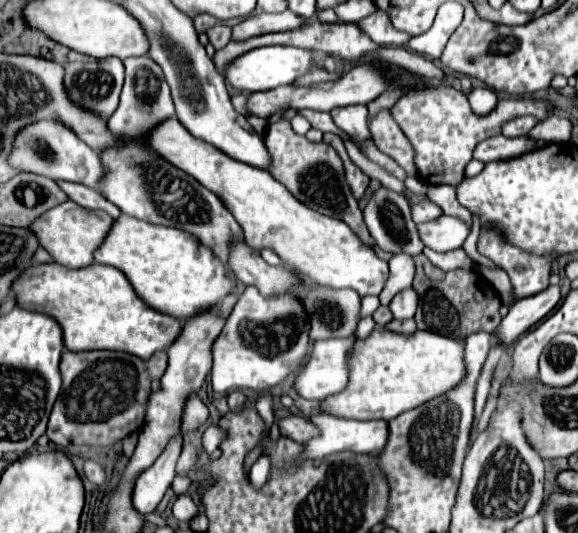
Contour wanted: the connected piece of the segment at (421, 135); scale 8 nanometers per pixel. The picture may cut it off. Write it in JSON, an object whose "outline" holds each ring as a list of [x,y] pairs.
{"outline":[[[441,84],[437,88],[411,90],[405,96],[401,96],[399,102],[391,108],[395,122],[399,124],[399,128],[403,130],[403,134],[407,136],[415,150],[415,166],[419,170],[419,178],[425,184],[449,184],[449,186],[461,184],[461,180],[465,178],[465,166],[473,158],[475,146],[489,136],[501,134],[503,122],[527,114],[543,122],[545,118],[551,116],[551,112],[553,104],[545,100],[503,98],[497,102],[497,108],[493,108],[489,114],[477,116],[467,102],[467,94],[447,84]]]}

